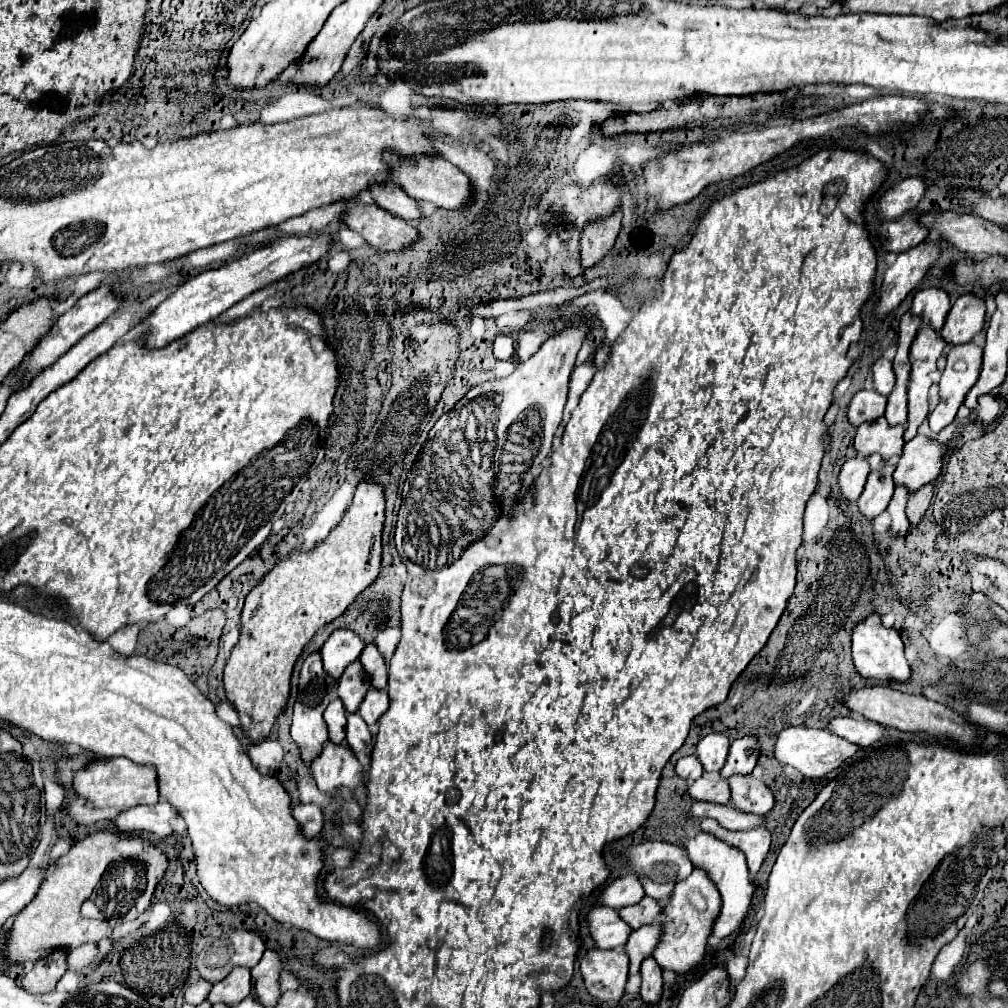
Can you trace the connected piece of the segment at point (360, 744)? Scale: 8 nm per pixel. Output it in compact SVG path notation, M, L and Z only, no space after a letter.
M358 712L348 714L348 726L346 726L346 742L348 746L358 752L358 750L366 750L370 754L372 748L372 734L366 726L366 722L360 718Z

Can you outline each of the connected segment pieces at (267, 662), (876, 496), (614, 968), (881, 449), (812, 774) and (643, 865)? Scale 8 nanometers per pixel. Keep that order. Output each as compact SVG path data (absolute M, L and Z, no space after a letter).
M360 482L350 508L330 536L310 552L292 552L246 596L240 640L224 668L224 690L240 718L240 730L258 744L268 738L290 694L292 668L312 636L356 600L380 572L380 536L384 526L384 494L374 482Z
M884 466L878 472L870 472L866 488L858 498L858 510L864 518L874 520L886 510L886 504L890 502L894 492L892 472L894 472L894 466Z
M600 948L590 950L580 962L590 996L604 1004L618 1004L628 980L628 966L630 960L624 952Z
M882 416L874 424L860 424L856 428L854 448L860 456L880 454L884 460L890 460L902 452L902 434L902 426L890 426Z
M790 726L782 730L776 738L776 760L782 764L788 764L796 768L800 774L806 778L824 778L832 770L836 770L842 762L852 758L860 748L856 744L850 744L848 740L828 732L828 730L814 730L814 728L804 728L804 726Z
M644 842L638 846L630 846L630 848L622 848L622 852L628 856L630 866L634 868L636 874L640 874L642 886L646 890L646 896L652 896L660 902L666 902L674 890L674 886L680 880L686 880L692 870L694 864L688 858L686 848L682 848L682 844L672 844L672 842Z

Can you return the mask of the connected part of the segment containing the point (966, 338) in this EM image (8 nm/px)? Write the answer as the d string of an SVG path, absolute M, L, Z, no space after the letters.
M964 294L960 296L944 322L944 328L940 330L940 336L946 344L966 344L972 342L972 338L982 330L984 326L984 312L986 306L980 298L972 296L972 294Z

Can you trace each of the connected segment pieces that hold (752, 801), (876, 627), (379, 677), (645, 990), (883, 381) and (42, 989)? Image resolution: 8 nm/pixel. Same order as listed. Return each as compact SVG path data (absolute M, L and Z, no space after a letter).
M744 774L744 776L730 776L728 782L732 790L730 804L734 804L734 808L752 814L766 814L772 810L774 794L760 778Z
M876 614L860 622L852 632L852 658L858 674L868 680L896 680L906 682L912 676L912 670L904 658L904 644L900 634L894 628L884 628Z
M366 644L366 648L362 650L362 668L370 674L372 678L372 686L374 688L386 688L388 684L388 666L378 650L376 644Z
M654 958L642 962L642 1000L646 1004L656 1004L662 998L662 970L658 968Z
M878 358L872 364L872 378L874 378L874 390L882 396L888 396L894 388L894 372L892 372L892 362Z
M56 950L32 966L32 970L22 978L22 988L32 994L52 992L64 972L66 972L66 952Z

